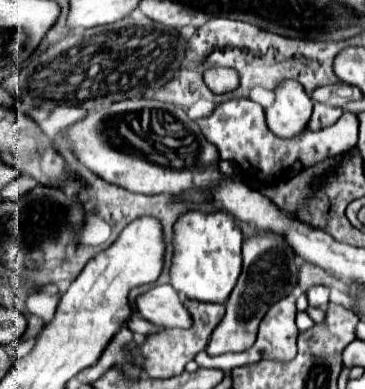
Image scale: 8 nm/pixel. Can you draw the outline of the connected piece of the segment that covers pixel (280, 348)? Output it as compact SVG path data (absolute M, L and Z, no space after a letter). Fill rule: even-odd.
M285 296L283 300L279 300L277 304L273 304L265 318L261 320L261 326L259 326L259 334L257 334L257 340L255 344L241 352L241 354L223 354L223 356L209 356L207 352L199 352L195 356L195 362L201 366L201 368L217 368L217 370L233 370L241 364L251 364L251 362L259 362L259 360L291 360L295 354L297 354L297 326L295 326L295 296Z

